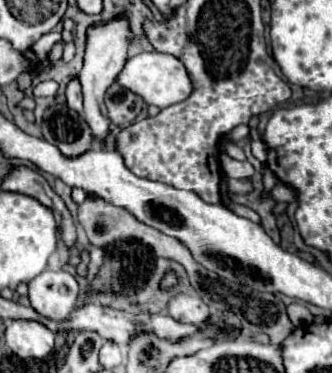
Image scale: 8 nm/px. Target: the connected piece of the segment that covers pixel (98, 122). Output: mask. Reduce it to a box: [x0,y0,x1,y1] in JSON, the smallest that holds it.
[78,17,130,141]

